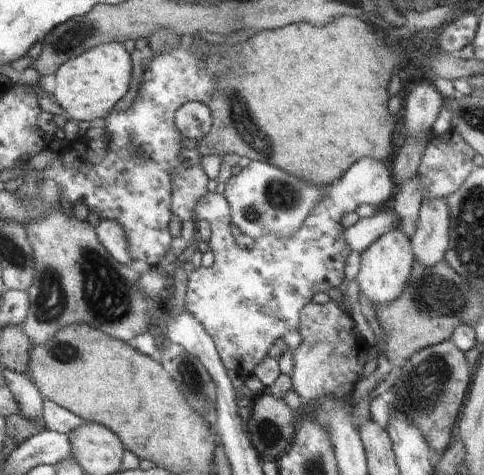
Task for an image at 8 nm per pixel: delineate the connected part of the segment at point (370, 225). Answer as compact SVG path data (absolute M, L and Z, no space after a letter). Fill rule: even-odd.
M392 210L377 211L374 216L360 218L357 225L344 229L343 239L353 253L363 253L379 235L389 231L393 225L400 225L399 216Z

